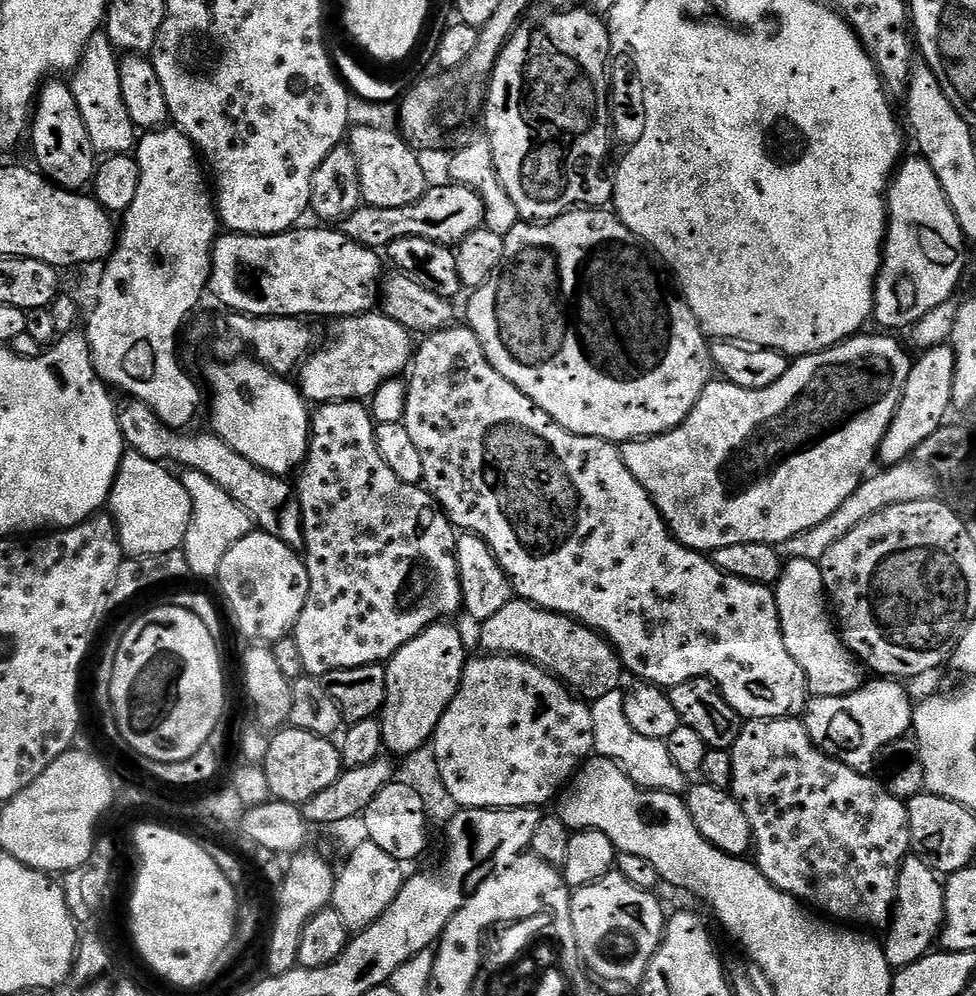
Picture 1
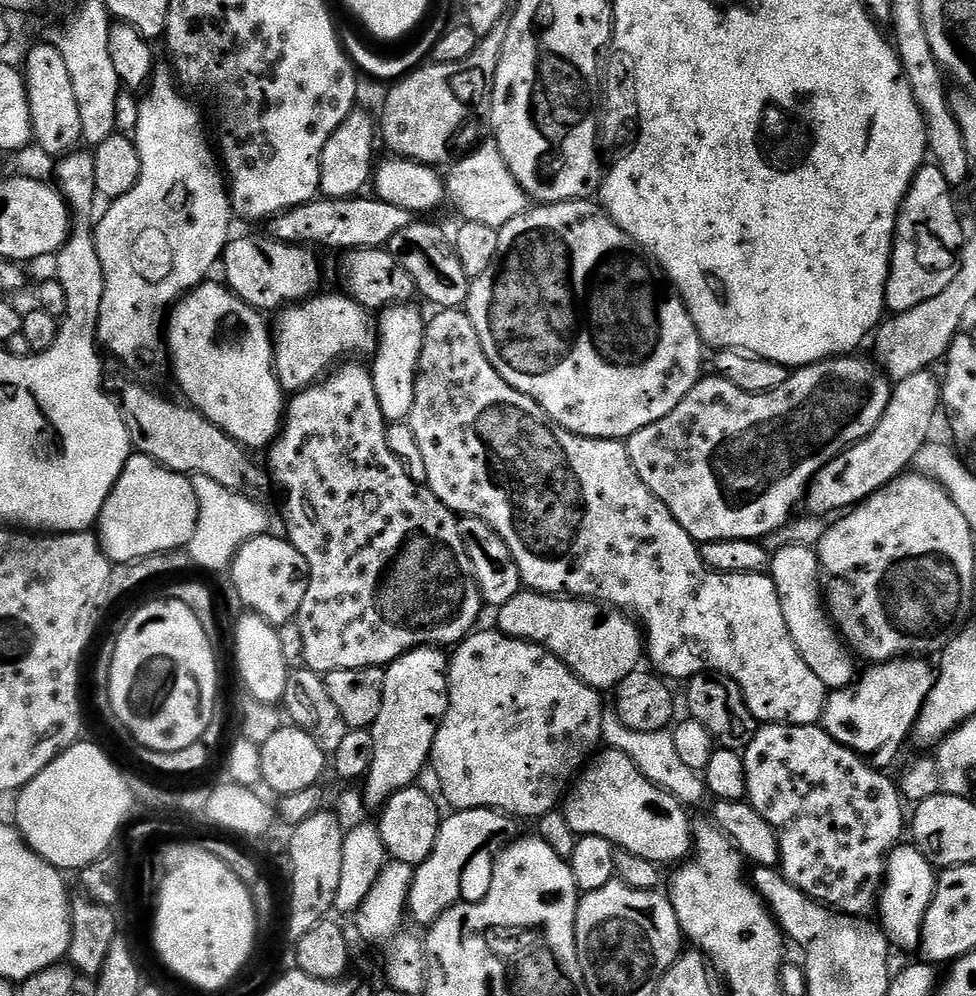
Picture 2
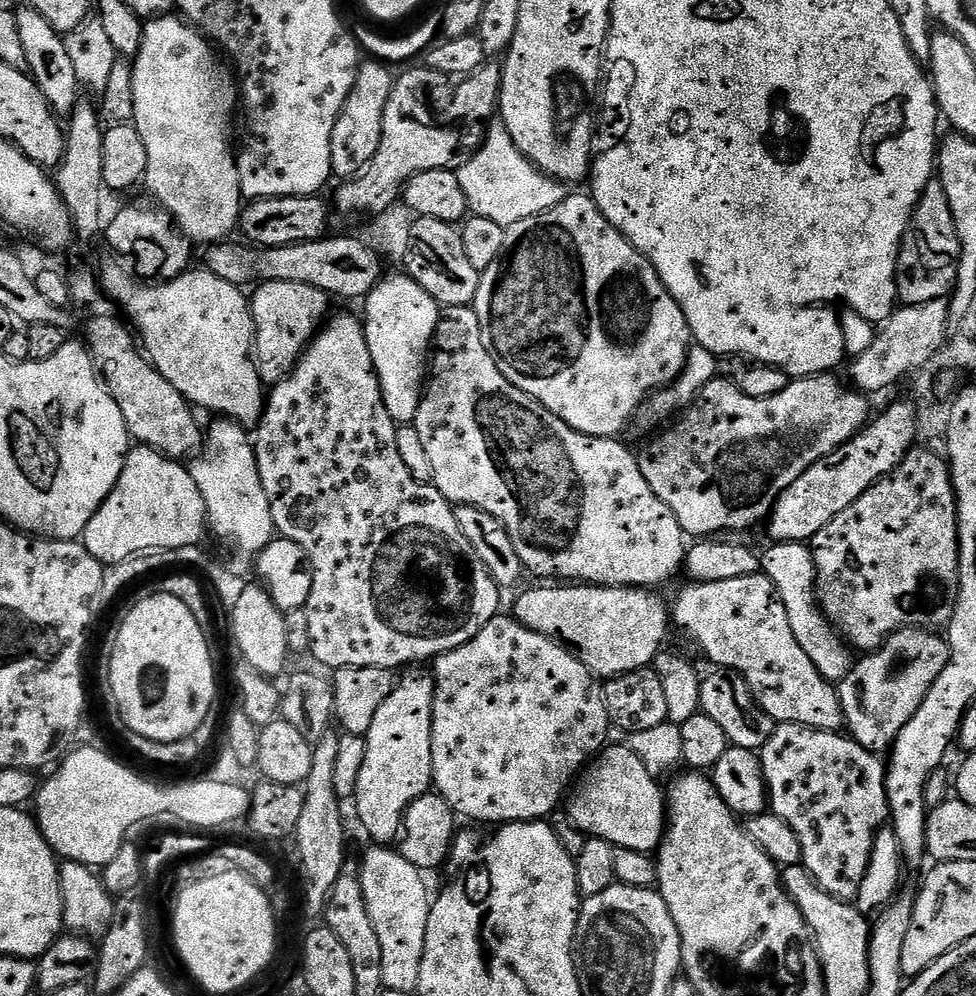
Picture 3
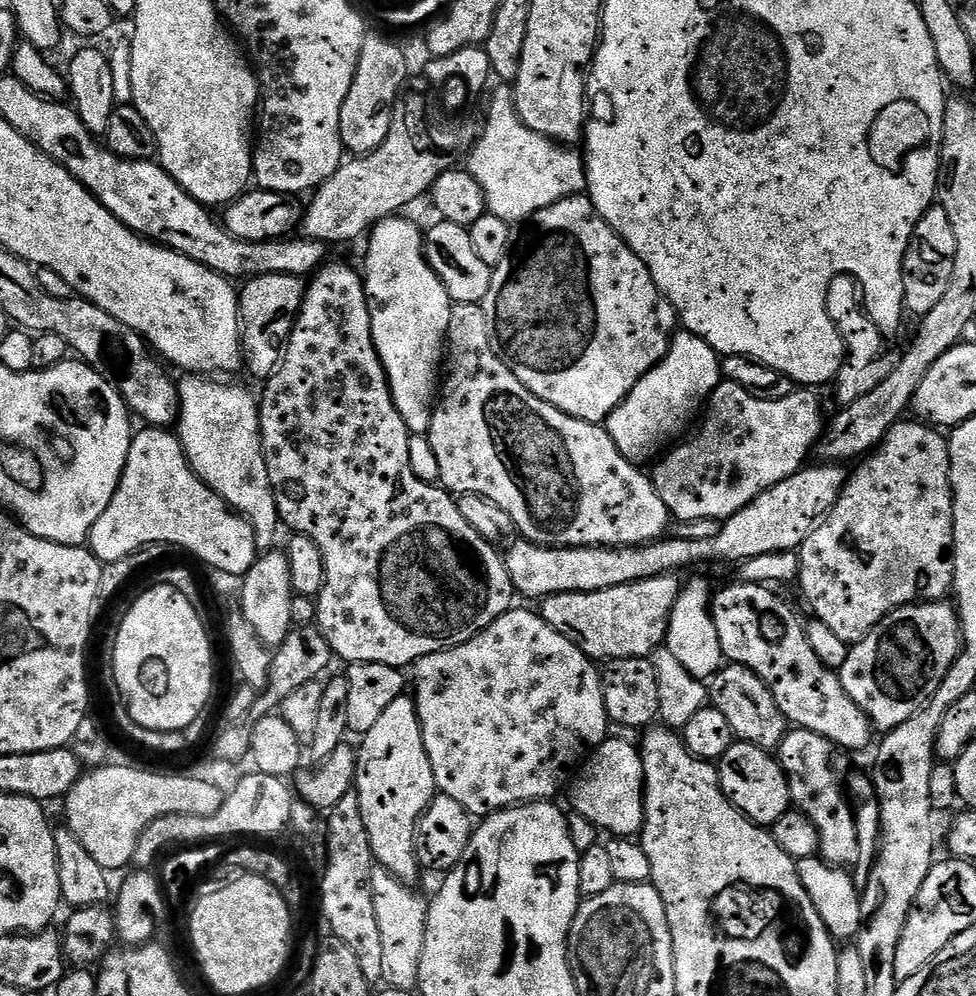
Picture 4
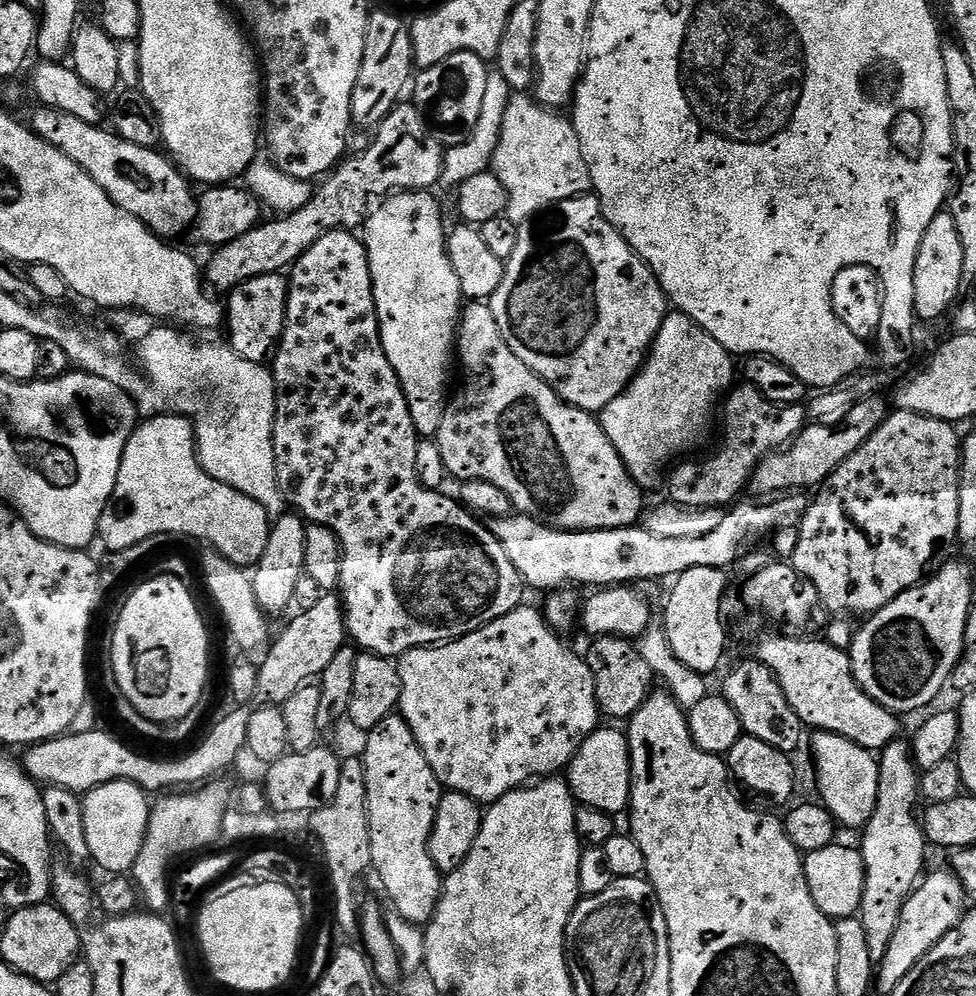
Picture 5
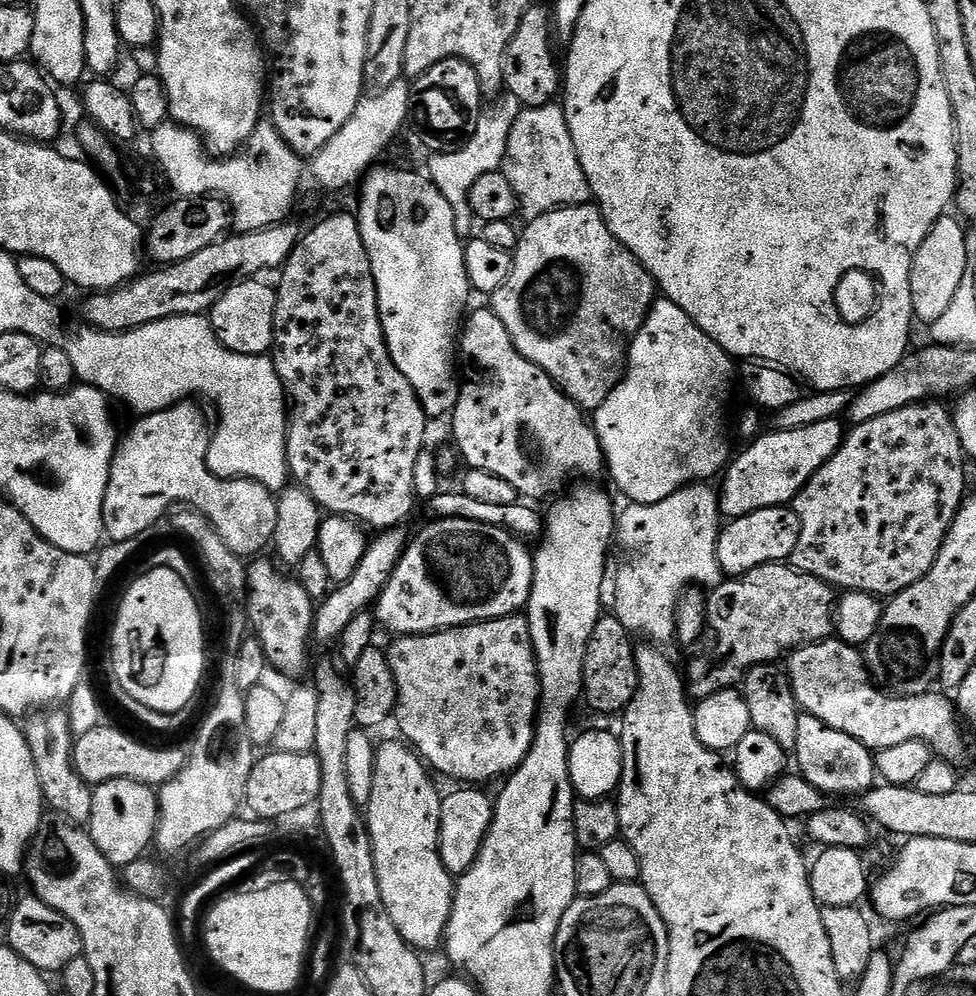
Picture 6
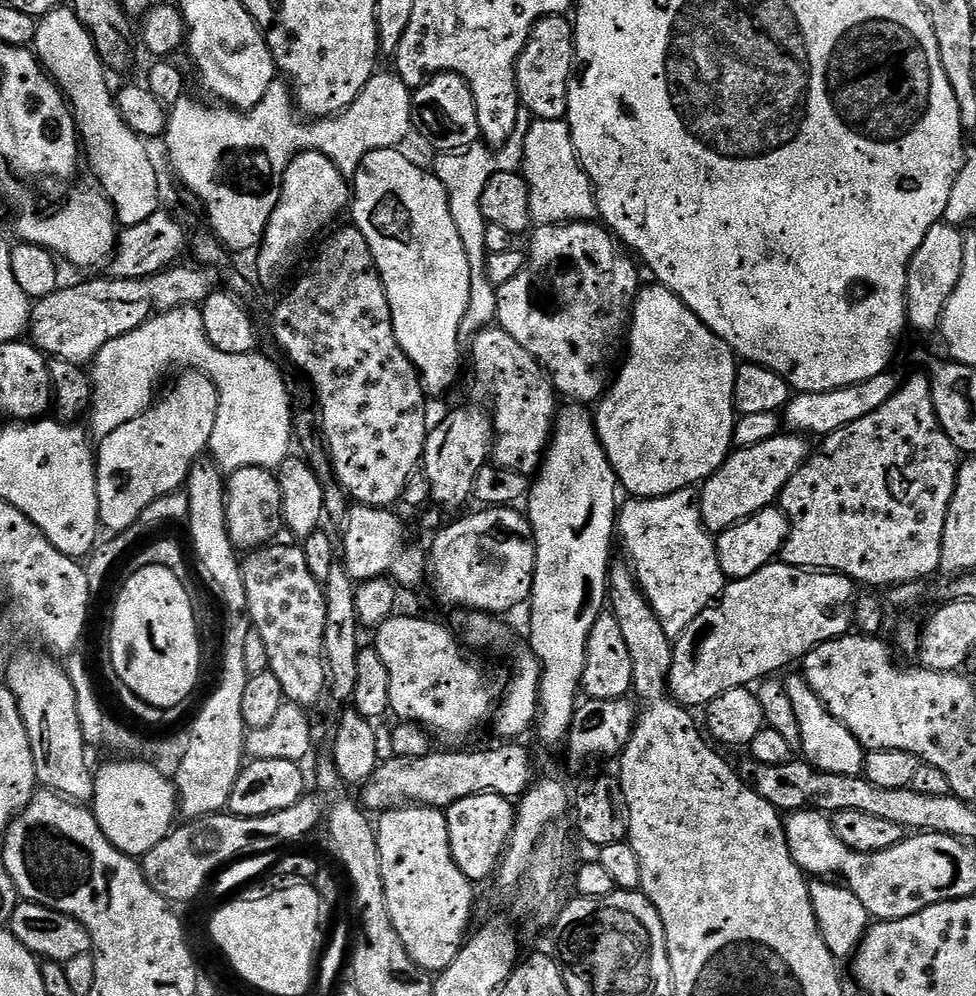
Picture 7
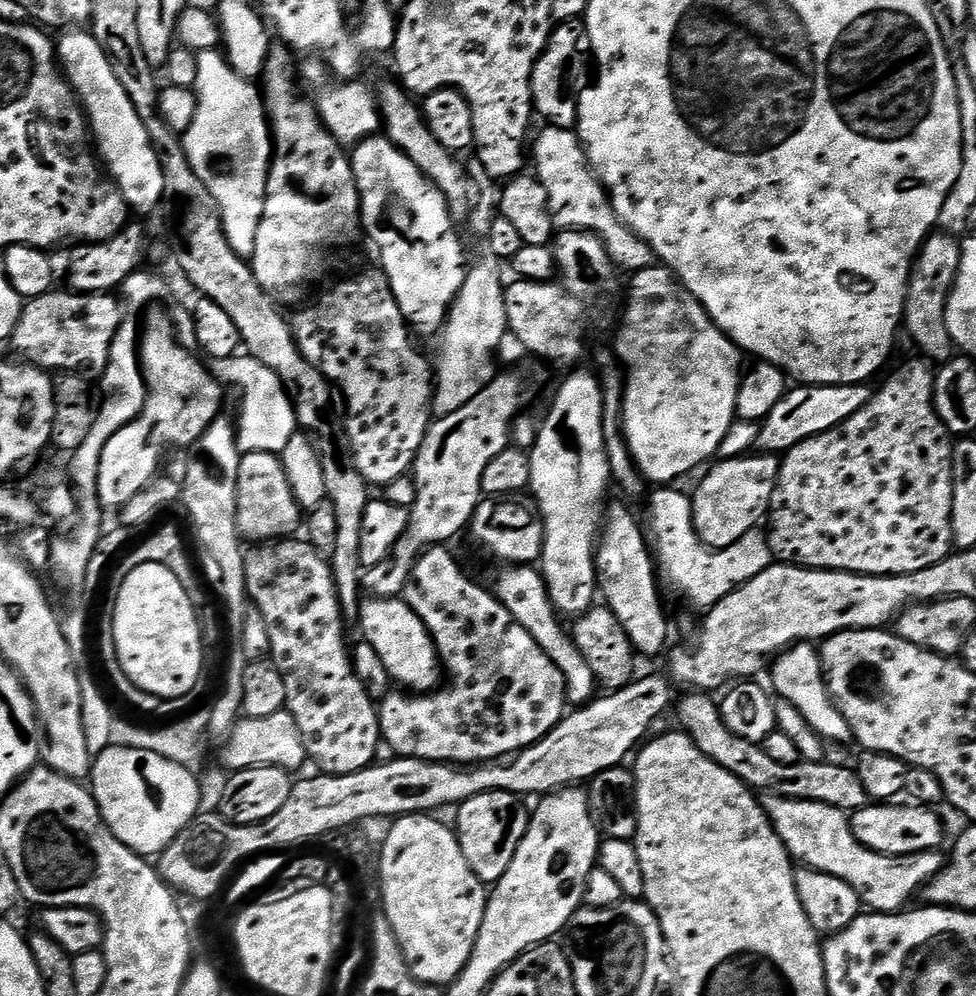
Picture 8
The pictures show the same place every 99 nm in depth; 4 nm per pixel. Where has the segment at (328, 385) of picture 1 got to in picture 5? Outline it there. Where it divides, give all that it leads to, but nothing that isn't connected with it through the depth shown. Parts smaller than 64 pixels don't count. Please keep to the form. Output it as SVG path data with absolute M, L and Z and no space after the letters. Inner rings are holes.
M283 275L259 276L250 278L250 282L242 282L242 286L233 288L226 296L227 343L242 358L246 358L246 362L267 365L280 347L287 305L288 280Z

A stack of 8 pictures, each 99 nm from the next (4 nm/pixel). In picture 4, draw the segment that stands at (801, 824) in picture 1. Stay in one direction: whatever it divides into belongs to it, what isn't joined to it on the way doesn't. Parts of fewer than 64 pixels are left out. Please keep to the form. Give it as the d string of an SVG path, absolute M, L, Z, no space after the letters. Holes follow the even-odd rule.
M793 727L784 735L778 749L778 759L790 786L792 808L806 814L820 831L819 855L827 864L847 869L858 862L858 830L856 813L845 789L842 776L836 773L834 745L822 734L814 734L805 728Z

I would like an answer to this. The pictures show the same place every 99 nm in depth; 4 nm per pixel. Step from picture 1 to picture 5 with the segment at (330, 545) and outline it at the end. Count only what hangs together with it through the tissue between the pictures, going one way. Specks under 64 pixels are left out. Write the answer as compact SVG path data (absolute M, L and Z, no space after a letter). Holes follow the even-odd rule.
M339 228L333 232L322 234L310 250L306 250L297 258L290 269L288 280L288 305L284 319L284 333L280 339L280 347L271 361L272 377L276 380L276 417L274 418L274 462L278 486L282 490L285 501L292 504L297 513L303 516L308 524L321 524L336 535L340 543L340 586L339 595L344 607L344 620L347 624L347 635L357 649L373 652L375 656L399 658L415 648L426 648L437 644L447 644L449 640L457 640L468 632L478 630L515 608L521 607L520 600L526 593L523 578L514 568L514 562L506 558L506 550L502 550L502 542L490 534L490 530L467 508L455 499L443 496L443 491L425 488L416 473L416 446L418 433L414 426L414 418L410 418L410 406L404 396L404 388L400 385L400 375L390 366L390 358L386 358L384 347L380 341L380 323L376 317L376 303L372 293L372 275L368 261L368 249L363 239L355 231Z

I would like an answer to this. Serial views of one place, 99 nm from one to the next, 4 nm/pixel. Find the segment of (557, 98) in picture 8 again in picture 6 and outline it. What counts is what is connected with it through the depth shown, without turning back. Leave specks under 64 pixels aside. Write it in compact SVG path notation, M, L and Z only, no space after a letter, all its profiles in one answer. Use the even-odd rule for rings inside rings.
M533 6L522 14L522 22L510 42L504 55L504 83L503 87L524 108L537 108L553 103L562 92L562 68L556 65L556 56L552 53L554 41L554 25L546 7Z

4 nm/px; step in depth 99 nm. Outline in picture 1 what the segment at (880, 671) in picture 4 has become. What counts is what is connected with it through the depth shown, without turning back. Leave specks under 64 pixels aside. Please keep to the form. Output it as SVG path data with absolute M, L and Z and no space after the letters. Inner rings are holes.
M872 678L865 683L863 688L845 696L817 696L809 699L806 715L803 717L804 725L808 728L810 738L827 754L840 760L846 766L865 774L875 773L876 752L883 750L887 744L900 740L904 735L909 735L912 728L912 714L914 700L908 697L903 683L892 678Z

